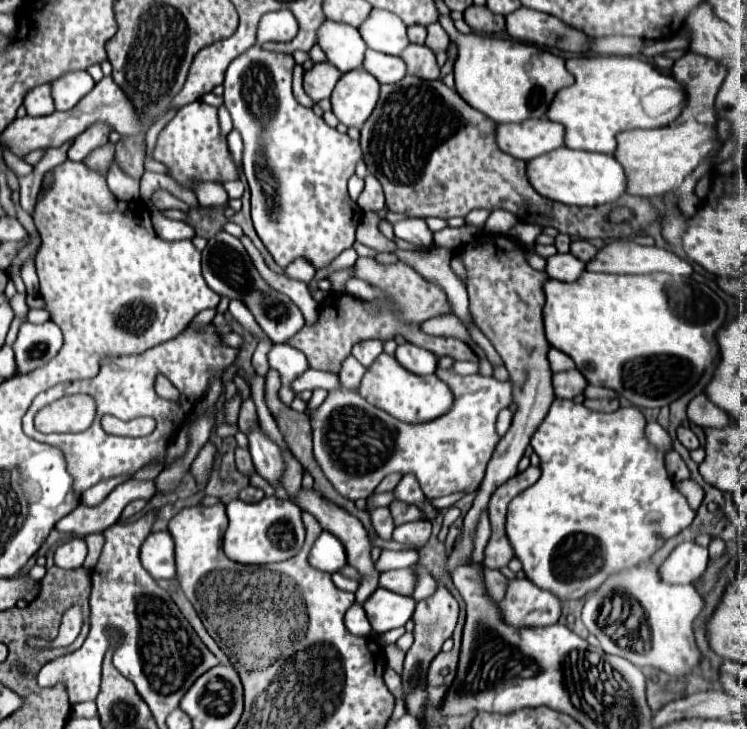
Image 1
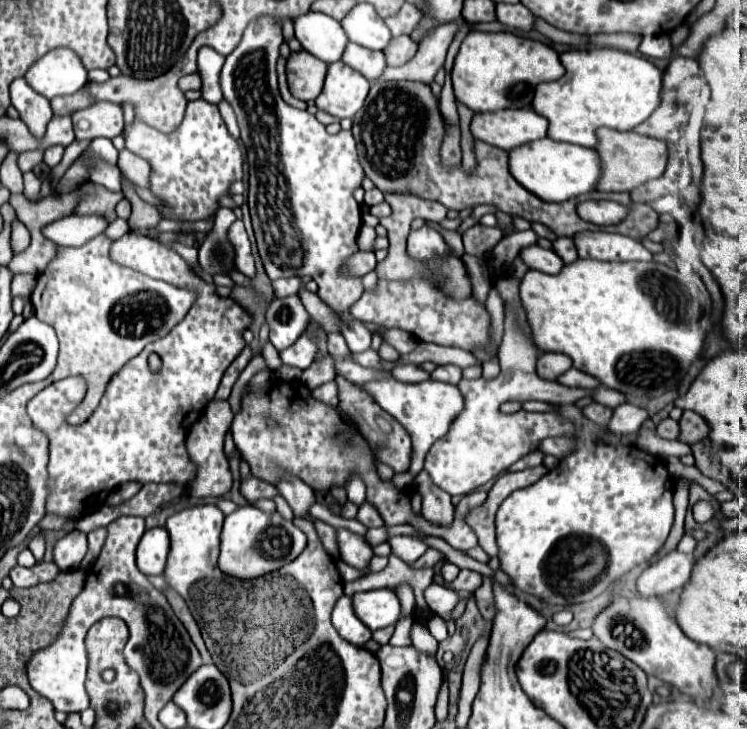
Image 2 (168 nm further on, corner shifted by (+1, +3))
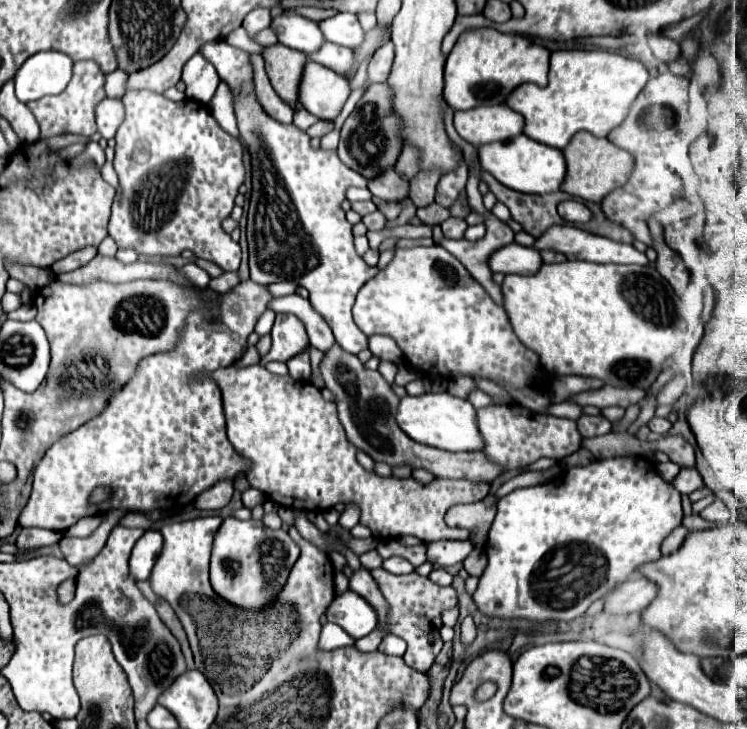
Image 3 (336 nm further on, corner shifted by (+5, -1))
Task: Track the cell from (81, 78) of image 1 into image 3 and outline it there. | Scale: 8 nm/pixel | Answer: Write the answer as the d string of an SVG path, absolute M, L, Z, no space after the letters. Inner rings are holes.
M41 51L29 57L15 73L15 95L19 101L35 101L45 95L59 95L73 75L73 61L59 51Z

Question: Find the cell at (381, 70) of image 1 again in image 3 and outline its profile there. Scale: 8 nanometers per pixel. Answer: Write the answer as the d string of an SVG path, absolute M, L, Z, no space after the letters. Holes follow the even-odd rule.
M323 43L313 55L307 55L307 59L317 61L339 75L345 75L345 71L349 71L349 63L353 63L353 51L335 43Z

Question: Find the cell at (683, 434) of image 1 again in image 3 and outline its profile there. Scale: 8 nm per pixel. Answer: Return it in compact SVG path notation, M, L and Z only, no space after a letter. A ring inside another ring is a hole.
M653 417L653 419L647 423L647 427L649 427L653 433L667 435L667 431L671 429L671 423L669 423L667 419L663 419L663 417Z

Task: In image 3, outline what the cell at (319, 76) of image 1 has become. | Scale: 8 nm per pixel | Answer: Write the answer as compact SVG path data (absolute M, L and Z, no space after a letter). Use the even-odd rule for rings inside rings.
M281 43L269 45L263 49L265 59L265 71L269 75L269 81L275 89L275 93L289 101L291 105L297 103L297 83L301 79L301 67L305 65L307 57L305 53L297 49L289 49Z

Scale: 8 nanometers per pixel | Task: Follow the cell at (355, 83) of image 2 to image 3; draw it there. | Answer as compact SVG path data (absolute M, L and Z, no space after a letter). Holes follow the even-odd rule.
M307 61L299 81L299 103L319 119L335 121L349 97L349 81L335 71Z

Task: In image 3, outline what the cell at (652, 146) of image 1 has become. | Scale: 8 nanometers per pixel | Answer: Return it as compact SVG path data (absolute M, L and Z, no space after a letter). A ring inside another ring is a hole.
M579 131L577 135L573 135L573 139L561 151L565 153L565 163L567 163L561 191L569 193L573 197L581 197L583 201L599 203L609 191L621 187L621 183L625 183L625 179L629 175L631 155L627 151L619 149L617 145L613 145L611 141L593 137L585 131Z

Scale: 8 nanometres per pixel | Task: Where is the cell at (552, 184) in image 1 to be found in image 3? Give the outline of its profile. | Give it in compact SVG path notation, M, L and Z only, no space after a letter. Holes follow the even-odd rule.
M517 135L505 143L485 143L483 147L477 147L477 155L479 155L479 165L483 171L491 173L505 187L521 191L521 193L541 195L549 191L559 191L565 179L565 157L561 149L539 145L537 141L525 135Z

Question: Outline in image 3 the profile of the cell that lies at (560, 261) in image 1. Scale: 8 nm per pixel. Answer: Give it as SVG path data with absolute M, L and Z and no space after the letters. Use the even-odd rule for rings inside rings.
M509 243L501 249L497 249L487 265L493 273L517 273L517 275L533 275L541 267L541 255L533 247L523 247L517 243Z

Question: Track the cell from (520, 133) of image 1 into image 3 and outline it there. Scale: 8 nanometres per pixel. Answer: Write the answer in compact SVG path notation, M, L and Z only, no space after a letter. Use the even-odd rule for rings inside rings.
M507 105L455 111L453 125L461 139L471 143L473 147L493 141L507 141L523 133L523 117L511 111Z

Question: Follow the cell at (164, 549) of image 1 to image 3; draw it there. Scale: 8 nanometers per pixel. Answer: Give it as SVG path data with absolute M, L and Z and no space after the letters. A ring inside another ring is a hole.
M145 531L143 537L137 541L137 547L133 547L133 555L129 561L129 571L135 581L145 581L151 575L151 569L155 565L157 555L163 547L163 535L159 531Z

